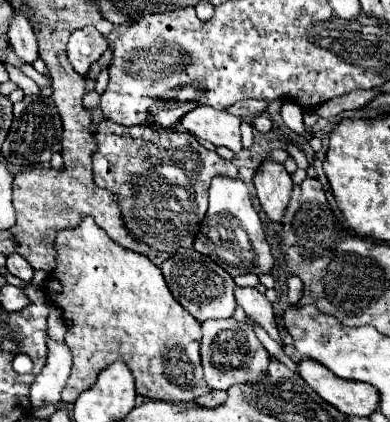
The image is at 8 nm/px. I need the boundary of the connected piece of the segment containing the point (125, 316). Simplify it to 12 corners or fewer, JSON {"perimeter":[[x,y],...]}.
{"perimeter":[[91,216],[57,232],[43,292],[73,368],[63,404],[123,360],[137,394],[191,402],[197,322]]}

